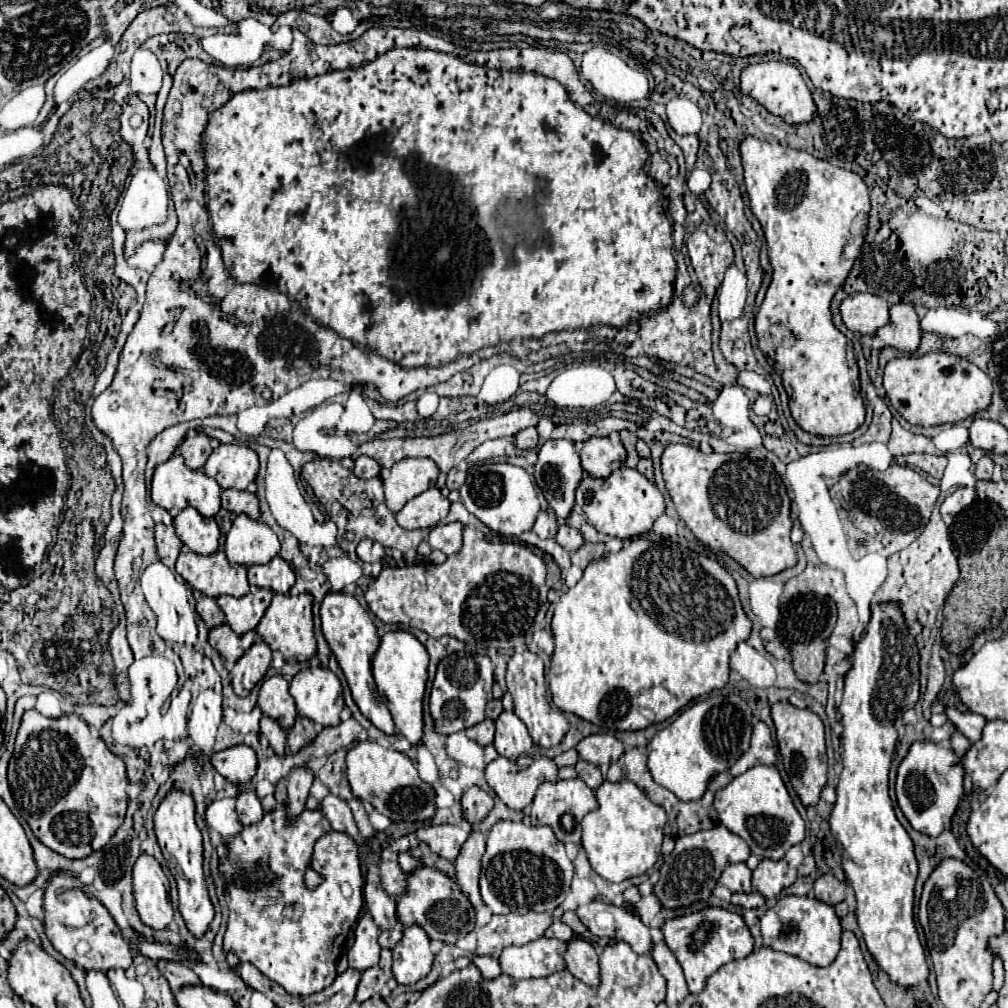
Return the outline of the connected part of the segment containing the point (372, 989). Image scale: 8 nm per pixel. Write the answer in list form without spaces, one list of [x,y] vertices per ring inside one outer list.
[[[382,950],[380,964],[362,972],[362,980],[360,980],[358,992],[356,992],[356,1002],[364,1002],[364,1000],[372,998],[374,994],[378,994],[390,978],[392,978],[392,952]]]

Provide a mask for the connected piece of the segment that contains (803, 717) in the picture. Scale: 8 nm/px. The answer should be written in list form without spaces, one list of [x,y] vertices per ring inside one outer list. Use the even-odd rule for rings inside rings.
[[[776,702],[772,704],[772,720],[776,726],[776,740],[778,750],[782,754],[784,770],[788,772],[788,778],[800,796],[804,806],[818,804],[820,790],[826,784],[826,746],[824,746],[824,724],[822,720],[808,708],[796,708],[790,702]]]

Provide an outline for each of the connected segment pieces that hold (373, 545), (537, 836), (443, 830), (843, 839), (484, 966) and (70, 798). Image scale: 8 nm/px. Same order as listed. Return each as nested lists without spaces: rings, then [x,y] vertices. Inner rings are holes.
[[[362,540],[356,548],[358,552],[358,558],[372,564],[372,562],[378,562],[384,558],[384,548],[378,544],[378,542],[372,542],[372,540]]]
[[[500,820],[486,836],[480,892],[484,904],[494,914],[552,912],[570,892],[572,876],[574,866],[550,826],[526,826],[522,822]]]
[[[440,824],[440,826],[420,828],[418,838],[422,842],[426,842],[434,854],[454,862],[462,844],[468,838],[468,832],[458,826],[452,826],[452,824]]]
[[[898,602],[872,604],[870,622],[868,622],[862,638],[858,642],[854,642],[854,650],[848,656],[848,660],[850,660],[850,670],[844,676],[844,696],[842,696],[840,706],[838,706],[840,722],[844,726],[844,730],[842,730],[842,762],[844,762],[844,770],[838,776],[838,786],[836,786],[836,794],[838,796],[836,796],[832,814],[830,814],[830,828],[832,828],[834,838],[842,844],[842,868],[844,868],[846,878],[848,878],[848,882],[850,882],[854,894],[856,894],[856,902],[858,902],[858,906],[856,906],[856,918],[858,918],[858,926],[860,926],[860,930],[864,934],[864,942],[866,942],[868,950],[876,958],[878,966],[890,976],[890,980],[894,980],[896,984],[902,984],[902,986],[918,986],[922,980],[928,980],[928,964],[926,964],[924,948],[920,944],[918,930],[916,930],[916,924],[914,924],[914,884],[916,884],[916,876],[918,876],[918,862],[916,862],[916,856],[914,856],[914,844],[912,844],[908,832],[904,830],[904,826],[898,822],[898,818],[894,814],[892,800],[888,796],[888,772],[890,772],[892,754],[894,754],[894,748],[896,748],[896,742],[898,742],[898,726],[896,726],[896,720],[902,720],[904,710],[912,708],[918,702],[918,698],[920,698],[920,652],[918,652],[916,640],[908,632],[906,618],[904,618]]]
[[[474,956],[472,962],[480,968],[480,972],[482,972],[484,978],[496,978],[496,976],[500,976],[500,964],[498,964],[496,958],[490,958],[490,956]]]
[[[26,710],[22,714],[22,720],[20,720],[20,728],[18,728],[18,734],[16,734],[16,742],[14,742],[14,752],[12,752],[12,758],[8,762],[8,784],[10,784],[10,790],[12,790],[12,796],[16,800],[16,806],[20,810],[20,816],[28,822],[28,826],[32,828],[34,836],[46,844],[50,850],[66,856],[66,858],[86,858],[90,856],[94,850],[100,850],[112,836],[114,832],[120,828],[120,824],[124,822],[124,814],[126,814],[126,806],[128,806],[128,794],[126,794],[126,784],[128,784],[128,778],[126,778],[126,766],[122,762],[120,756],[116,756],[114,752],[108,750],[108,746],[104,744],[104,740],[96,734],[92,734],[90,726],[80,720],[78,714],[64,714],[60,718],[48,718],[48,716],[42,716],[38,710]]]

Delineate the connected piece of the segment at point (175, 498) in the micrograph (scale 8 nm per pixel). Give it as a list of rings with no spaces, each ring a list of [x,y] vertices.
[[[172,456],[168,462],[164,462],[162,466],[156,468],[154,478],[152,478],[152,486],[150,486],[150,496],[154,500],[154,504],[166,508],[166,510],[184,510],[188,506],[196,508],[202,516],[212,518],[218,514],[220,510],[220,486],[214,478],[208,478],[202,470],[190,470],[182,456]]]

